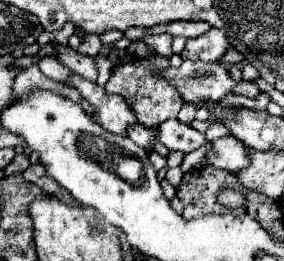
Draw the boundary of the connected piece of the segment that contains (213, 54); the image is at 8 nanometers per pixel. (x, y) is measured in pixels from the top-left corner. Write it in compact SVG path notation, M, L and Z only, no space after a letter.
M211 29L205 35L197 37L197 39L189 39L185 49L181 51L183 59L191 59L191 61L219 61L227 49L231 47L231 41L227 37L227 33L223 29Z

